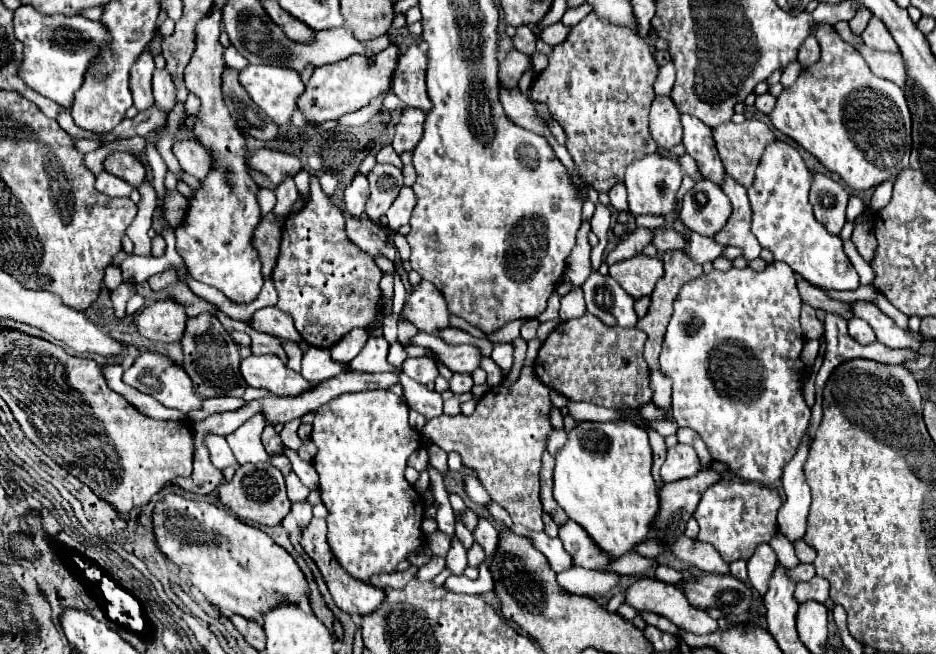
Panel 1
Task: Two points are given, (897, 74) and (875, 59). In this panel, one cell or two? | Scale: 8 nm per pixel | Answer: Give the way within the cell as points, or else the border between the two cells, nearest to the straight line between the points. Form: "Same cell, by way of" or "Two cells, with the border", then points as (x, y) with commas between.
Same cell, by way of (886, 66)

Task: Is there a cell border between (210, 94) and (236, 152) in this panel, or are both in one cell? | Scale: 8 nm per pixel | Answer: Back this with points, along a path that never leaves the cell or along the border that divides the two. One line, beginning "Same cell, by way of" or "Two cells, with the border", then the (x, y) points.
Same cell, by way of (212, 119), (237, 138)

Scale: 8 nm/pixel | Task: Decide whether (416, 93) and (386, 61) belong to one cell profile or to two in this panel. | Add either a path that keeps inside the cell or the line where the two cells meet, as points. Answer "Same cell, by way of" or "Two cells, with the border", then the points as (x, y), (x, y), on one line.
Two cells, with the border (391, 91), (393, 73), (394, 70), (397, 68), (401, 55)

